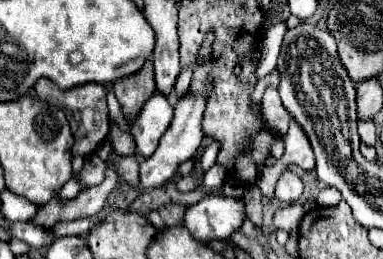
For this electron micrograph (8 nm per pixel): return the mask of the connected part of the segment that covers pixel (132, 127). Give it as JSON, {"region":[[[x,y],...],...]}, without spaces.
{"region":[[[113,91],[107,94],[106,99],[111,120],[123,132],[135,138],[141,156],[151,156],[159,144],[159,138],[165,134],[173,120],[173,106],[169,104],[169,100],[163,94],[155,92],[155,96],[151,96],[151,100],[143,104],[143,108],[139,108],[139,116],[135,116],[135,120],[127,120]]]}

